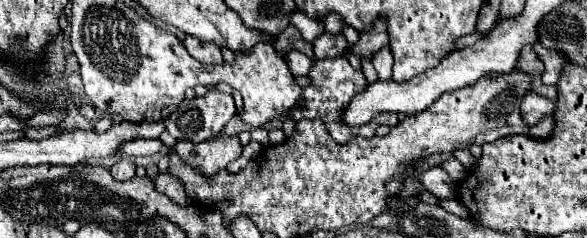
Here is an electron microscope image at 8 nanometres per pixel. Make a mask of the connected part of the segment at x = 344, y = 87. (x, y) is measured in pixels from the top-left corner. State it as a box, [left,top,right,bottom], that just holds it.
[291,57,398,143]

